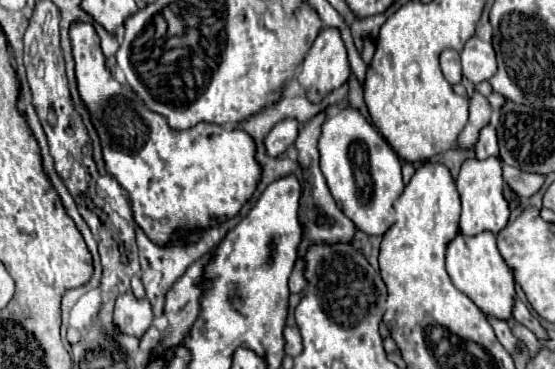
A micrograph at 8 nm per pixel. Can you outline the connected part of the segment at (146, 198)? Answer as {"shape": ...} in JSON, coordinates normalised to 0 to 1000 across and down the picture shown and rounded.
{"shape":[[[133,57],[126,73],[126,117],[141,252],[148,279],[159,290],[166,339],[180,371],[191,463],[227,518],[238,593],[263,631],[263,642],[288,669],[303,664],[310,648],[321,648],[324,664],[339,664],[360,648],[360,626],[429,583],[472,485],[472,447],[461,436],[458,377],[440,350],[407,350],[386,333],[357,333],[335,355],[306,350],[299,317],[263,295],[256,268],[227,225],[209,220],[209,209],[198,198],[191,182],[191,149],[180,133],[180,100],[166,62]]]}

